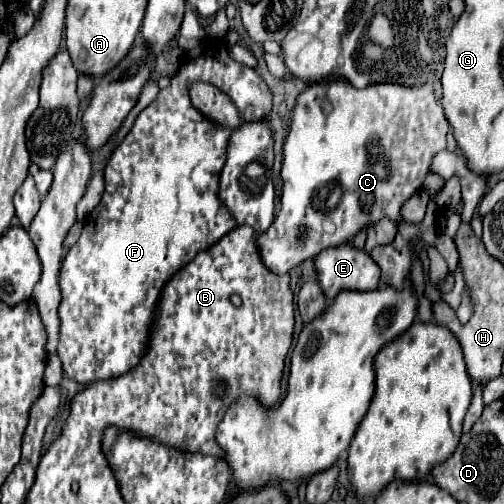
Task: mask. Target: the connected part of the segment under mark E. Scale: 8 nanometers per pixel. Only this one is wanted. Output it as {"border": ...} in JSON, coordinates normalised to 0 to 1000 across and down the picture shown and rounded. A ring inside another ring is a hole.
{"border":[[[694,482],[643,494],[627,506],[623,530],[651,597],[659,597],[679,573],[738,577],[754,562],[750,526],[726,498],[702,494]]]}

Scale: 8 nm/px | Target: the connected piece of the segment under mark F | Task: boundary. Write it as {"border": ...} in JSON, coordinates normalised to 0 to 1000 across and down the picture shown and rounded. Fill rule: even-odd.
{"border":[[[405,81],[365,109],[365,125],[337,173],[317,177],[306,204],[270,232],[266,252],[226,296],[206,331],[206,383],[167,442],[171,462],[143,486],[119,534],[123,601],[115,609],[119,669],[111,704],[123,716],[127,748],[151,760],[175,764],[194,752],[222,752],[274,724],[290,692],[302,621],[321,569],[353,534],[381,518],[389,502],[421,490],[464,454],[460,431],[437,415],[429,391],[429,367],[460,260],[421,248],[381,212],[373,185],[377,169],[393,161],[429,169],[444,181],[472,212],[484,240],[520,236],[540,216],[540,185],[516,149],[504,137],[460,121],[452,97],[437,93],[433,81]]]}

